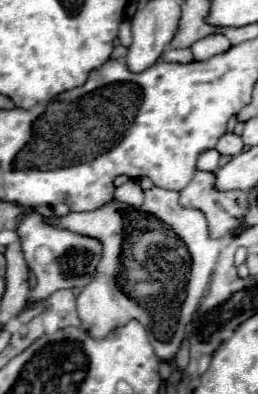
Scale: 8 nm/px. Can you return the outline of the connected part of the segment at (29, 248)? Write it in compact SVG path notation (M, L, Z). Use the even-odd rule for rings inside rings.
M40 213L26 215L20 221L16 233L22 241L24 259L38 279L38 285L30 293L34 301L48 299L50 293L56 293L58 289L82 289L94 279L102 255L102 243L94 241L94 237L82 237L80 233L58 229L56 225L46 223L46 217Z

